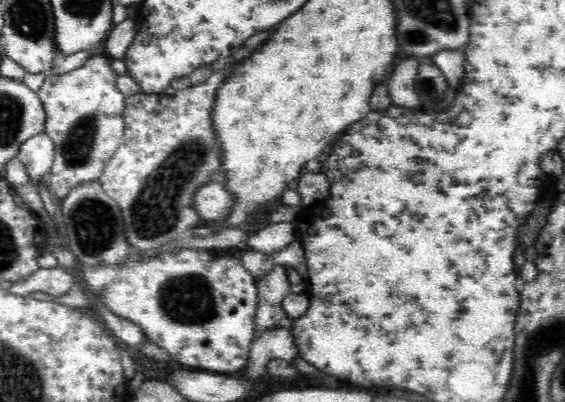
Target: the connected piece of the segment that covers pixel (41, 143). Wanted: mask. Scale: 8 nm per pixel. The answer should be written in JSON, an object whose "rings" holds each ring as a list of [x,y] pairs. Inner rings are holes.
{"rings":[[[44,132],[23,142],[16,156],[24,163],[26,172],[37,190],[38,182],[50,172],[54,160],[53,140]]]}

